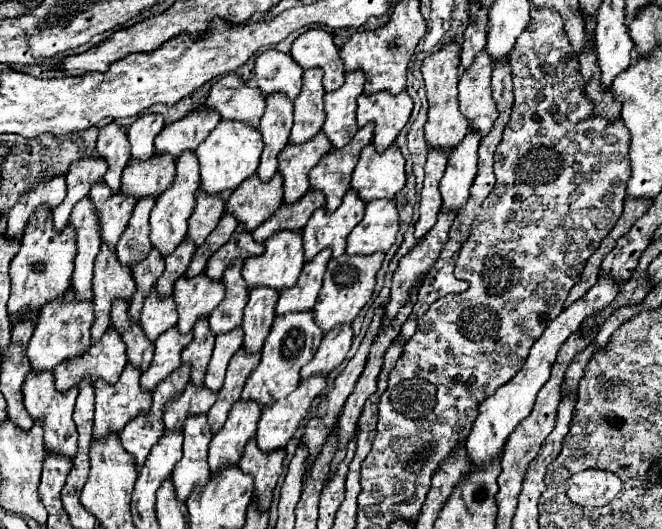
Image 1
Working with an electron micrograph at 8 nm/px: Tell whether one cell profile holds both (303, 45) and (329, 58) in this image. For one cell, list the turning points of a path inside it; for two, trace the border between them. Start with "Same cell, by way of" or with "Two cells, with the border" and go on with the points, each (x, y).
Same cell, by way of (307, 55)

